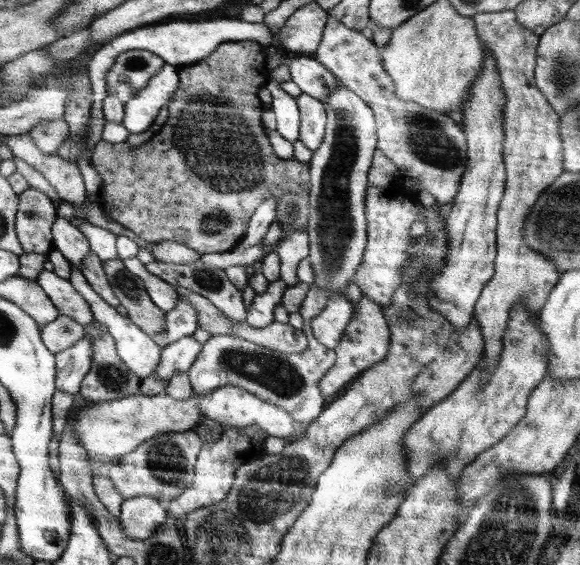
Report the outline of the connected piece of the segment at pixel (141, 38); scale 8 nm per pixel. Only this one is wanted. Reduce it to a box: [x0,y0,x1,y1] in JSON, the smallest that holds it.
[85,18,275,159]

